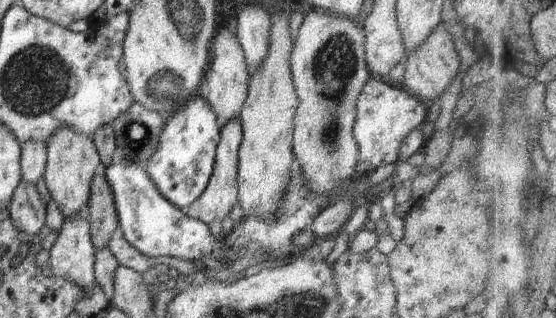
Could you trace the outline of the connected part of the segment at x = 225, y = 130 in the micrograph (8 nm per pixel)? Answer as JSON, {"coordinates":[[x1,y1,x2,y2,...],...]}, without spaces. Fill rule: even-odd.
{"coordinates":[[235,119,223,122,220,127,220,141,216,148,214,169,203,194,191,206,182,211,192,219,200,220,206,225,213,220,222,220,229,215,238,202,238,150,242,141,242,126]]}

